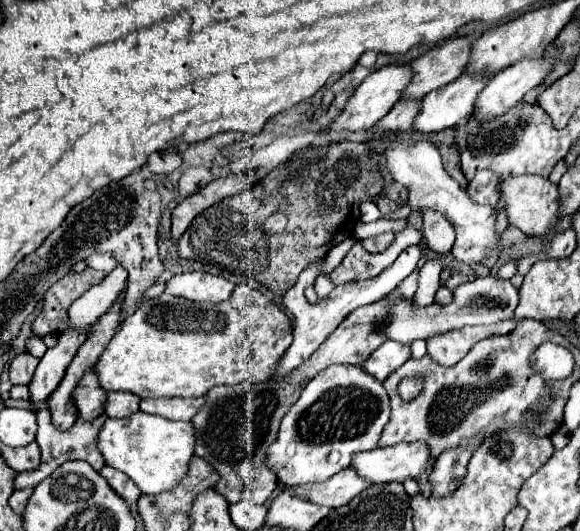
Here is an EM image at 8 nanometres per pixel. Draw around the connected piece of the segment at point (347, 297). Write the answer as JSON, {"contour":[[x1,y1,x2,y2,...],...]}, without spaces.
{"contour":[[419,246,405,248,405,250,399,254,399,260,395,260,395,264,391,264,391,268,387,268,387,272,381,272,379,276,375,276,375,278,371,278,371,280,357,280,357,282,349,282,349,284,339,284,339,286,335,286,335,288,331,290,331,294,329,294,325,300,321,300,321,302,315,304,315,306,305,300,303,292,305,292,305,288,307,288,309,284,315,284,317,276,321,274,321,264,323,264,323,260,317,260,315,264,309,264,309,266,299,274,297,282,293,284,293,288,289,288,289,290,285,292,285,296,283,296,285,308,295,316,293,344,287,348,285,356,279,360,277,370,275,370,275,374,271,376,271,380,283,380,291,370,295,370,297,366,301,366,301,364,327,340,327,336,345,320,345,316,347,316,349,312,353,312,353,310,359,308,359,306,373,304,373,302,385,298,393,288,397,288,397,284,399,284,401,280,405,280,405,278,417,268,417,262,419,262,423,256,425,256,425,252,423,252,423,248,419,248]]}

